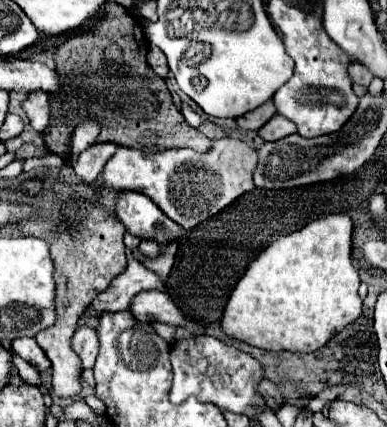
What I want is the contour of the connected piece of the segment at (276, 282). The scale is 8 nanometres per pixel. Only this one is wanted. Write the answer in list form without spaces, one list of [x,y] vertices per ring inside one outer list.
[[[345,213],[327,215],[307,223],[303,229],[273,241],[259,257],[249,265],[245,277],[231,293],[221,327],[227,335],[237,337],[249,345],[267,351],[301,351],[309,353],[323,347],[343,327],[353,323],[361,315],[361,299],[357,295],[359,273],[351,263],[351,233],[353,223]]]

